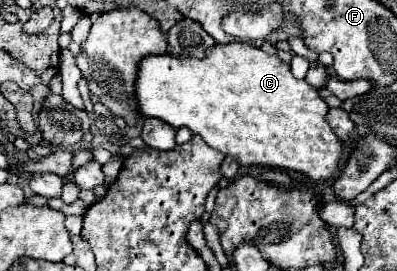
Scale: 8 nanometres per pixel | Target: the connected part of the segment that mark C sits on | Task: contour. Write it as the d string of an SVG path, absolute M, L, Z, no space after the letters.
M249 43L217 45L203 59L177 55L147 55L139 61L135 79L137 111L141 117L155 117L169 123L173 129L187 127L203 137L209 147L233 157L239 165L281 167L309 175L315 181L329 179L341 157L341 143L325 121L327 105L317 89L305 79L295 79L291 67L277 55L267 55Z

